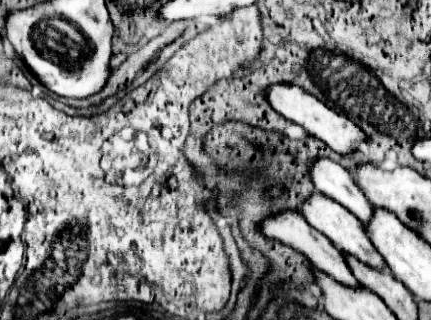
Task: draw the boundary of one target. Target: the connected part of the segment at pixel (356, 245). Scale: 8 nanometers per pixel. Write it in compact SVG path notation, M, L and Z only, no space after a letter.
M312 192L300 206L304 218L308 220L308 224L312 228L316 228L318 232L326 234L326 238L330 242L334 242L334 246L338 246L338 250L344 250L352 256L356 256L360 262L368 264L368 266L374 266L374 268L380 268L380 270L386 270L386 264L382 260L382 256L378 254L378 250L372 246L372 242L368 240L368 236L364 234L364 228L362 228L362 222L350 212L346 210L342 204L326 198L324 194L318 194L318 192Z

